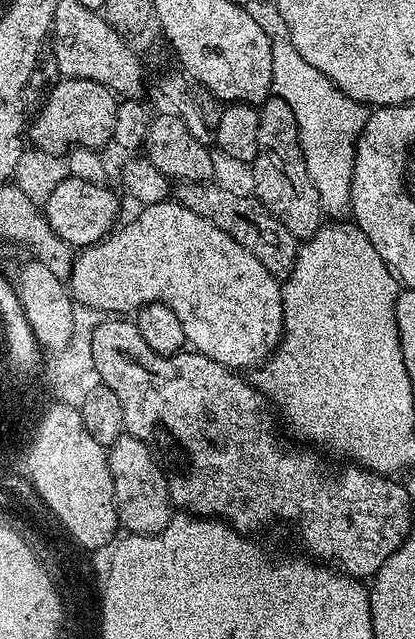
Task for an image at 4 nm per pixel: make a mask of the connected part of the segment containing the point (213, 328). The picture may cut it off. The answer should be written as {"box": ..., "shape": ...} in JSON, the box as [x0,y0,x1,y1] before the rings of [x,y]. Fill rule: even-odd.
{"box":[69,202,283,372],"shape":[[[179,202],[149,203],[139,211],[132,222],[124,221],[100,242],[94,242],[74,255],[69,279],[72,299],[80,307],[104,310],[107,316],[131,316],[143,306],[160,302],[173,308],[174,314],[181,320],[181,328],[185,328],[186,345],[194,353],[209,356],[209,360],[217,360],[217,364],[236,372],[262,366],[283,339],[280,279],[271,274],[269,268],[253,256],[253,252],[241,248],[233,236],[225,232],[219,234],[221,228],[217,228],[217,224],[209,224],[205,216],[189,212],[189,208]]]}

